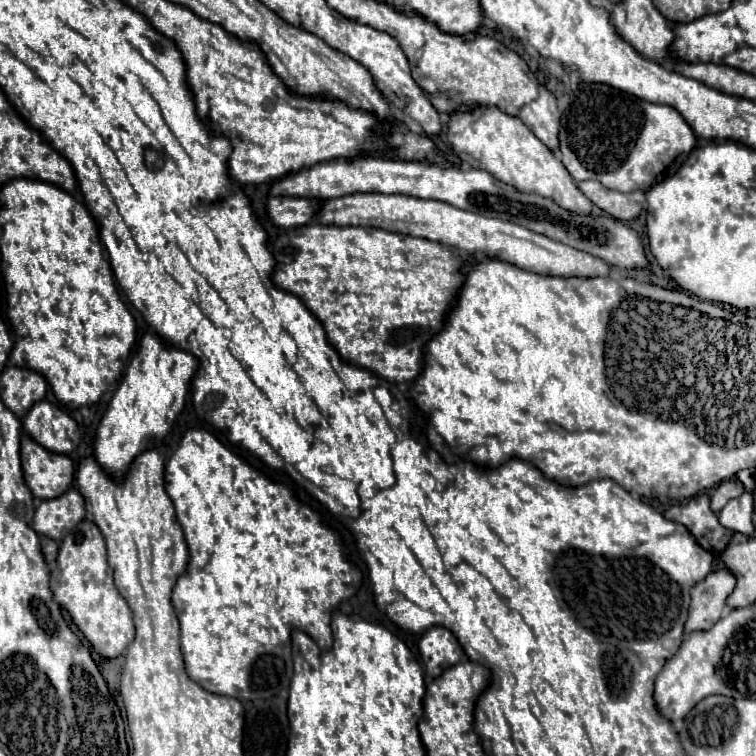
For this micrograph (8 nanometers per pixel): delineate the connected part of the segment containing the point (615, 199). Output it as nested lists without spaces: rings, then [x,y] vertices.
[[[585,180],[579,182],[581,192],[585,192],[585,196],[599,206],[601,210],[605,210],[607,214],[611,214],[617,220],[633,220],[641,214],[643,204],[645,204],[645,192],[637,190],[637,192],[617,192],[617,190],[609,190],[605,188],[601,182],[597,180]]]

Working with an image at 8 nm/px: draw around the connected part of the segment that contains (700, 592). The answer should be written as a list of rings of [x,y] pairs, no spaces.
[[[719,568],[711,572],[701,584],[691,592],[689,618],[685,622],[685,632],[709,630],[725,612],[725,600],[735,588],[735,576]]]

